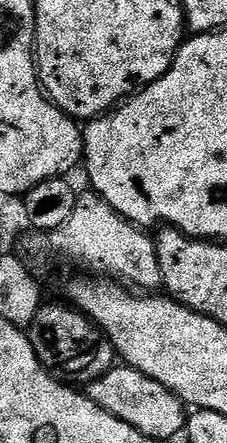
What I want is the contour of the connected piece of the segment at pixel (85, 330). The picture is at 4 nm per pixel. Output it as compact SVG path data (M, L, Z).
M50 302L39 307L37 316L33 316L33 324L25 330L39 363L54 377L68 384L86 384L105 376L105 372L117 364L115 349L105 332L74 305Z

